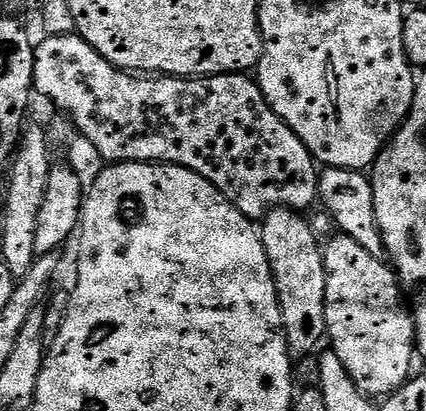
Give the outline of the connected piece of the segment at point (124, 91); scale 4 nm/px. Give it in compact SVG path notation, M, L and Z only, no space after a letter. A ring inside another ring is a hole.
M65 33L59 37L49 35L41 38L42 42L34 45L34 93L37 96L47 97L52 104L58 108L59 114L68 118L69 124L75 125L76 133L88 139L89 142L100 151L106 163L132 163L133 161L144 161L147 163L161 163L164 165L179 165L185 169L191 169L196 175L208 179L212 187L216 187L240 211L255 223L261 222L273 209L284 208L297 211L306 211L310 204L318 201L318 175L319 166L314 156L308 151L306 144L284 124L272 111L272 107L264 99L257 80L246 73L221 73L215 77L164 77L161 75L135 75L124 69L117 69L104 55L100 55L88 42L74 33Z

